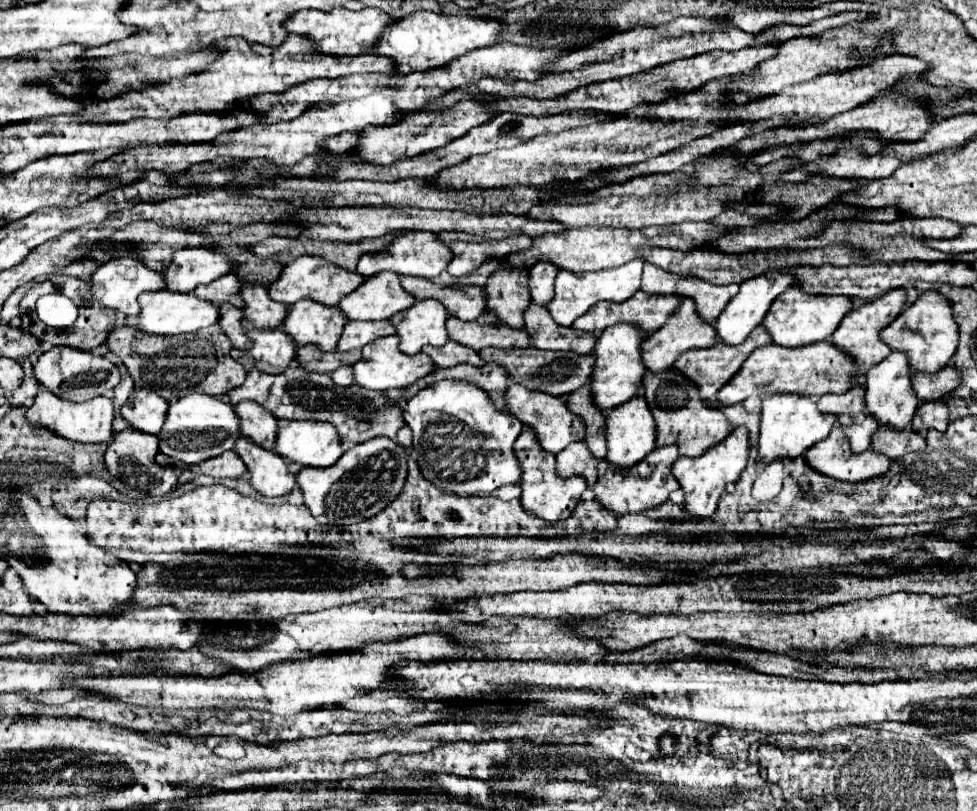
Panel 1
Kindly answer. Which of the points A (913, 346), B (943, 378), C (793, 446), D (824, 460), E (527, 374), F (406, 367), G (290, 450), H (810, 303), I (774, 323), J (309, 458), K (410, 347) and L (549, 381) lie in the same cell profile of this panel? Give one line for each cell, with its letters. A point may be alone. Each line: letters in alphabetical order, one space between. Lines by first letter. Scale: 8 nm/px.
A
B
C
D
E L
F
G J
H I
K

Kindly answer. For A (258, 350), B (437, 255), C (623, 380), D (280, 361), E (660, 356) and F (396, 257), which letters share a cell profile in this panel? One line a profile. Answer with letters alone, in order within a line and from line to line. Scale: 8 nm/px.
A D
B F
C
E

